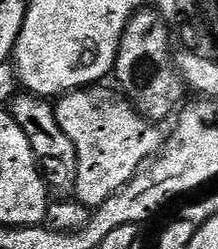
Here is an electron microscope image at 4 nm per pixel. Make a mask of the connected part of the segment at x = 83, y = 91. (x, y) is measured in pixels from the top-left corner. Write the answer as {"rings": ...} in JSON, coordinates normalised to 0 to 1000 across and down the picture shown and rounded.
{"rings":[[[422,341],[275,382],[243,414],[261,502],[280,502],[298,550],[335,566],[335,598],[353,598],[335,783],[404,839],[459,831],[564,763],[661,659],[748,602],[757,570],[752,530],[729,530],[706,490],[656,474],[601,426],[596,398],[528,365],[505,365],[491,341]]]}

